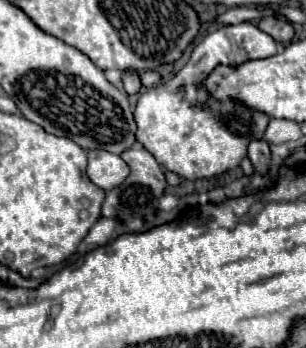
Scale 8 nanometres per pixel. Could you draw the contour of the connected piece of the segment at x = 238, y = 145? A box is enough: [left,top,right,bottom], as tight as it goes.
[134,22,276,178]

